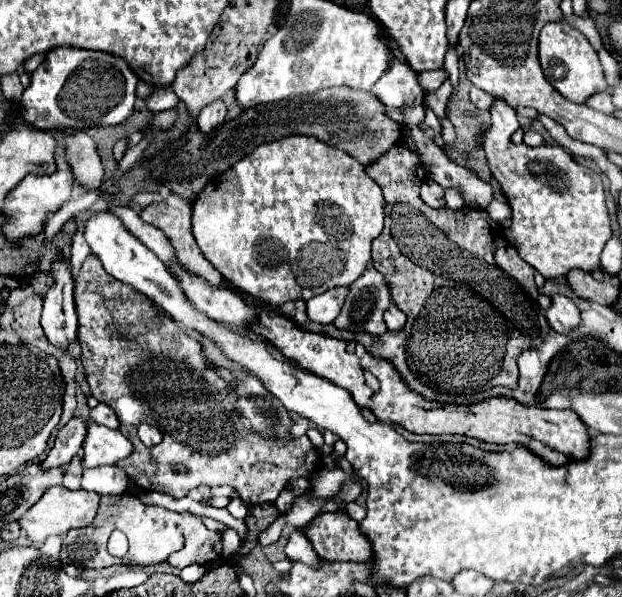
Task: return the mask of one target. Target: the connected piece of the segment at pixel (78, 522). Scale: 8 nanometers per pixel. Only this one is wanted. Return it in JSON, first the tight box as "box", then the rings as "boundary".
{"box":[17,486,99,542],"boundary":[[[53,486],[53,488],[47,488],[45,494],[41,496],[41,500],[37,500],[37,504],[33,504],[33,510],[25,512],[25,516],[21,516],[21,520],[17,520],[17,522],[29,542],[43,542],[49,536],[67,534],[73,528],[83,528],[89,522],[93,522],[97,506],[99,506],[99,494],[95,494],[95,492],[67,490],[65,486]]]}

